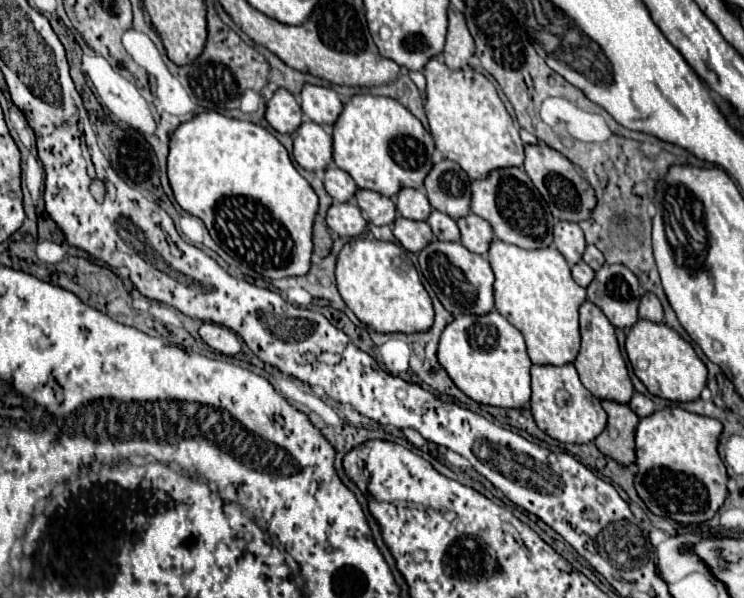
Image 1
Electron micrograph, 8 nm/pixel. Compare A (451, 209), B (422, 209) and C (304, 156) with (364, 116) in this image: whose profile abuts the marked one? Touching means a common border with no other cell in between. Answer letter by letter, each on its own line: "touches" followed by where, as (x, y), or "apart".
A: touches (428, 173)
B: touches (406, 187)
C: touches (332, 145)

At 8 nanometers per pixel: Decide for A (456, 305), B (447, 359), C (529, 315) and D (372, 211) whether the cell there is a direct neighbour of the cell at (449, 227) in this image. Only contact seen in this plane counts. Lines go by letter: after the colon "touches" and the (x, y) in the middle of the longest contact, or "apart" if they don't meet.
A: touches (447, 241)
B: apart
C: apart
D: apart

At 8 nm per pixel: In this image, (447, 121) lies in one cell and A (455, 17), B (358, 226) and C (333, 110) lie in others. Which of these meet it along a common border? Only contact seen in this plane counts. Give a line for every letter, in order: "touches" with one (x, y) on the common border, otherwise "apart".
A: touches (449, 67)
B: apart
C: apart

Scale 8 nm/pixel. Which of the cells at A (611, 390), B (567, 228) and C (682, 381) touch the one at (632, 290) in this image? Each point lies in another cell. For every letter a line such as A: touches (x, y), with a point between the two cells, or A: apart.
A: touches (602, 312)
B: apart
C: touches (633, 324)

